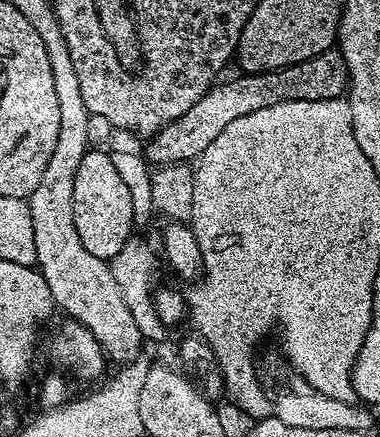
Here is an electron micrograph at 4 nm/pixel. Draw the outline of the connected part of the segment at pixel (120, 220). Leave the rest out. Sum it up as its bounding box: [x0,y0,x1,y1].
[73,148,136,263]

